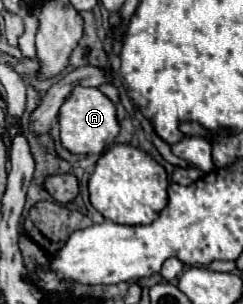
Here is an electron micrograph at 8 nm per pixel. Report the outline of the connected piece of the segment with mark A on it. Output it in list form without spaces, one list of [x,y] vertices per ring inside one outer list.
[[[75,87],[71,97],[59,109],[59,125],[61,125],[61,143],[71,153],[101,155],[103,149],[111,145],[119,135],[115,103],[107,95],[103,95],[97,87]]]

